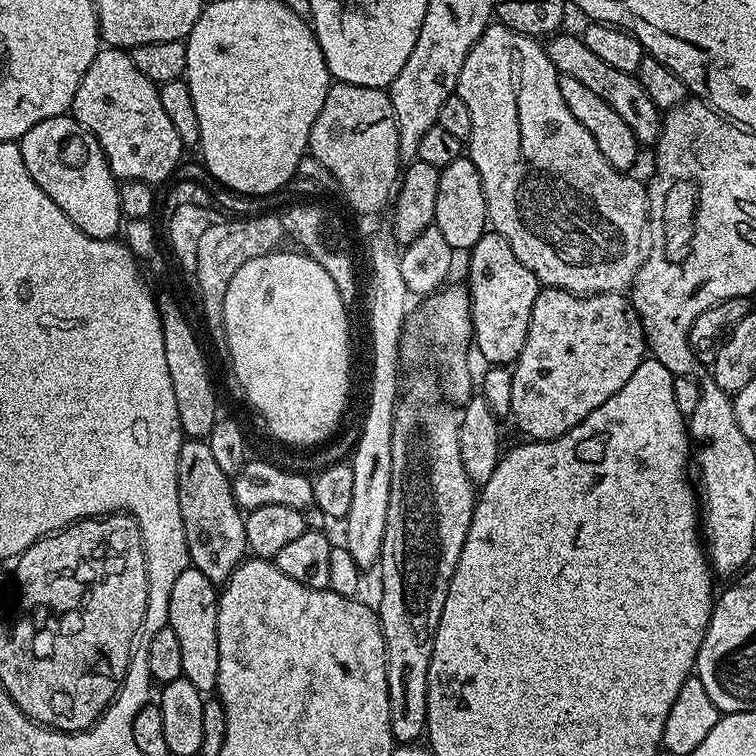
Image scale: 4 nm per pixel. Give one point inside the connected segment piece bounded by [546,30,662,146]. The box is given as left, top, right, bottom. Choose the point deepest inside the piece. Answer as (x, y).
(622, 91)

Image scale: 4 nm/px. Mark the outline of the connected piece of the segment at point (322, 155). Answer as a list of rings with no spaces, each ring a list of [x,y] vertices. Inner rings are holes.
[[[333,83],[326,94],[326,102],[318,114],[318,118],[312,127],[312,133],[308,139],[310,155],[317,159],[330,174],[337,180],[339,195],[344,195],[344,200],[356,212],[380,212],[389,207],[394,193],[398,187],[398,181],[402,175],[402,161],[400,158],[400,147],[398,146],[398,122],[395,120],[394,108],[391,105],[389,93],[382,88],[371,88],[370,86],[354,86],[353,84]]]

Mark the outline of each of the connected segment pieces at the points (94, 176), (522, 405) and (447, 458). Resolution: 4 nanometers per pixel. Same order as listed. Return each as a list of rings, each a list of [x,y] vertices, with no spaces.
[[[75,116],[46,118],[46,122],[38,122],[38,126],[26,130],[18,143],[30,178],[42,186],[42,194],[46,194],[82,234],[111,240],[121,231],[120,185],[106,162],[102,146],[98,146],[94,134],[83,128]]]
[[[541,287],[530,314],[526,346],[512,368],[514,398],[511,419],[533,441],[553,440],[581,424],[606,398],[618,394],[646,359],[644,328],[631,299],[619,292],[576,296],[561,288]]]
[[[433,375],[416,376],[412,381],[403,385],[402,391],[396,402],[394,410],[394,430],[390,442],[390,502],[386,506],[386,534],[382,538],[382,550],[380,551],[380,604],[378,603],[378,615],[380,629],[386,642],[386,690],[390,694],[390,730],[393,741],[397,745],[410,744],[420,739],[426,732],[426,690],[428,689],[428,675],[430,674],[430,662],[434,650],[434,638],[438,630],[438,622],[442,618],[442,606],[446,606],[446,594],[450,590],[450,578],[454,578],[454,566],[458,566],[458,558],[462,554],[462,546],[466,542],[466,534],[470,530],[472,512],[476,509],[477,489],[466,478],[466,470],[462,467],[462,454],[458,450],[458,426],[460,417],[457,409],[446,399],[439,379]]]

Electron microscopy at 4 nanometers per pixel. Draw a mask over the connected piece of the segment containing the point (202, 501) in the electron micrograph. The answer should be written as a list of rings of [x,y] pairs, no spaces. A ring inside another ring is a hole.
[[[185,439],[178,454],[178,506],[182,510],[182,526],[186,530],[186,546],[191,567],[202,570],[202,574],[206,574],[212,584],[223,585],[234,574],[236,567],[244,563],[249,549],[244,529],[245,513],[236,505],[231,479],[222,474],[207,439]]]

